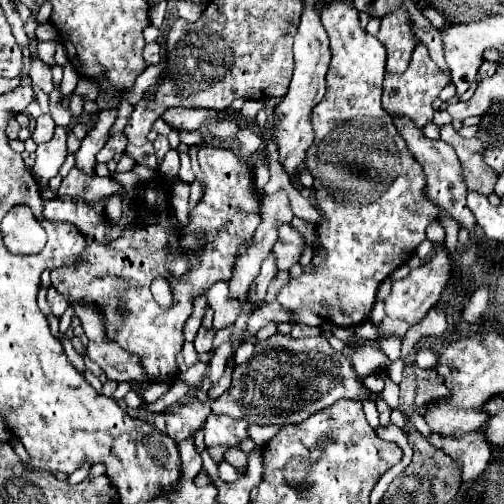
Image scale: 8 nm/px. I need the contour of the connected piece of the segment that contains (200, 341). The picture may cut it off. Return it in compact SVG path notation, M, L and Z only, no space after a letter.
M199 328L199 332L197 332L197 336L195 336L195 340L193 340L193 344L195 344L195 350L199 352L199 354L203 354L203 352L209 352L211 350L211 342L213 342L213 336L215 336L215 328L213 330L207 330L207 328Z

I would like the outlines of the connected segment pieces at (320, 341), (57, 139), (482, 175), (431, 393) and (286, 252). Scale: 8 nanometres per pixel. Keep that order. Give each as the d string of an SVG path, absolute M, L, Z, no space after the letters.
M273 334L255 346L253 356L233 368L233 382L223 396L211 402L213 414L247 420L249 424L283 424L299 422L331 406L341 398L367 398L369 390L353 370L349 356L331 348L325 336L291 338Z
M57 126L55 136L47 144L37 146L37 158L35 166L31 168L31 174L39 182L41 188L47 188L47 182L57 176L61 164L63 164L63 138L65 138L65 128Z
M451 124L441 126L441 140L451 144L461 160L463 166L463 176L467 180L467 188L481 192L485 196L495 192L495 184L499 174L489 168L483 160L485 146L477 138L463 138Z
M417 368L417 376L419 376L419 392L417 392L417 406L421 408L423 404L437 400L439 396L445 396L449 390L443 386L443 380L439 378L437 370L419 370Z
M283 224L279 228L279 238L273 246L273 252L277 254L279 270L289 270L295 262L299 262L305 248L307 244L305 244L303 234L295 230L291 224Z

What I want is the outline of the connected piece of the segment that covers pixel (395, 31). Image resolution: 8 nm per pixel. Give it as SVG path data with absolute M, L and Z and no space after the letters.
M399 6L395 12L383 16L377 38L383 40L387 48L387 72L405 72L417 44L405 6Z

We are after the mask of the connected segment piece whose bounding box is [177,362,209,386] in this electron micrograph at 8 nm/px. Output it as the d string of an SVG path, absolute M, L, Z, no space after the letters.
M199 362L199 364L195 364L195 366L187 368L187 372L177 374L177 376L179 376L179 380L185 380L187 384L195 386L195 384L199 384L199 382L201 382L201 380L203 380L207 374L209 374L209 364Z

